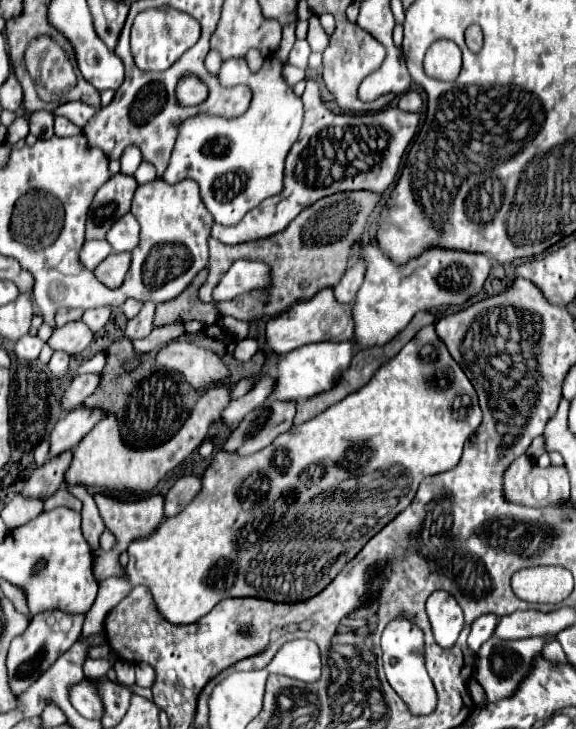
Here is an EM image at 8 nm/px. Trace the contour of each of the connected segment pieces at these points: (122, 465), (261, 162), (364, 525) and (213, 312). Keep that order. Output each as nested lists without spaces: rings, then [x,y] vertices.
[[[217,383],[209,387],[209,391],[203,391],[187,417],[185,425],[173,435],[173,439],[155,445],[155,447],[131,447],[121,439],[119,423],[115,415],[103,417],[91,431],[85,435],[85,439],[73,449],[73,461],[71,467],[65,473],[67,483],[81,483],[93,489],[119,493],[123,491],[127,495],[145,495],[155,489],[159,479],[163,479],[171,469],[175,469],[179,463],[183,463],[185,457],[189,457],[207,437],[207,427],[213,419],[221,415],[221,411],[231,403],[231,391],[233,385]]]
[[[277,55],[267,57],[257,73],[247,67],[245,59],[223,61],[219,69],[221,85],[247,85],[253,91],[253,103],[249,109],[235,119],[195,115],[179,127],[179,137],[163,181],[197,181],[201,199],[211,211],[215,223],[227,227],[237,225],[249,213],[249,209],[255,209],[261,201],[277,195],[283,189],[283,165],[301,129],[303,103],[301,97],[297,97],[283,81],[281,67],[283,63]]]
[[[433,325],[423,327],[421,333],[427,333],[427,335],[419,333],[415,339],[411,339],[389,363],[385,363],[373,375],[373,379],[365,387],[361,387],[353,395],[347,395],[345,401],[339,401],[337,405],[325,409],[321,415],[281,433],[269,447],[249,457],[219,449],[201,477],[201,491],[199,495],[193,497],[193,503],[189,503],[189,507],[185,507],[173,519],[165,519],[149,537],[135,539],[130,543],[127,549],[129,561],[124,567],[123,576],[123,579],[129,583],[129,587],[131,587],[131,579],[137,579],[139,585],[149,587],[159,611],[165,615],[169,623],[175,623],[175,625],[195,623],[197,619],[207,615],[219,601],[227,597],[261,597],[261,599],[271,599],[281,603],[293,603],[293,601],[309,599],[319,591],[323,591],[335,579],[335,575],[365,547],[365,543],[371,537],[375,537],[387,523],[391,523],[401,511],[405,511],[413,503],[417,487],[425,477],[449,471],[459,463],[465,441],[475,433],[475,429],[481,423],[481,409],[479,409],[477,393],[473,385],[469,383],[461,367],[455,363],[455,359],[449,355],[445,343],[441,343],[441,339],[437,339],[433,331],[435,331]]]
[[[207,269],[199,271],[195,275],[193,283],[189,283],[189,287],[181,295],[177,295],[177,299],[157,305],[155,325],[169,325],[169,323],[177,323],[177,321],[183,323],[189,319],[197,319],[205,325],[217,323],[217,319],[219,319],[217,307],[199,299],[199,287],[207,279],[207,275],[209,275]]]

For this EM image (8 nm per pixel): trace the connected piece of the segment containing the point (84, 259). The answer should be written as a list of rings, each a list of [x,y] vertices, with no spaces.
[[[101,239],[101,241],[87,241],[79,253],[81,257],[81,263],[87,267],[87,269],[95,269],[113,249],[109,247],[109,241],[107,239]]]

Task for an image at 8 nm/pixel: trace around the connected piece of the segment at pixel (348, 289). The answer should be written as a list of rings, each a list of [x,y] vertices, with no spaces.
[[[359,259],[353,267],[349,267],[343,275],[343,279],[339,281],[339,285],[335,287],[335,295],[339,301],[353,301],[355,293],[359,291],[361,283],[365,277],[365,261]]]

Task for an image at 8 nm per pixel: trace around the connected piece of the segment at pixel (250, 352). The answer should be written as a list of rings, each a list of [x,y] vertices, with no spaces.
[[[249,337],[249,339],[243,339],[237,343],[237,349],[235,349],[235,359],[237,361],[249,361],[259,349],[259,341]]]

